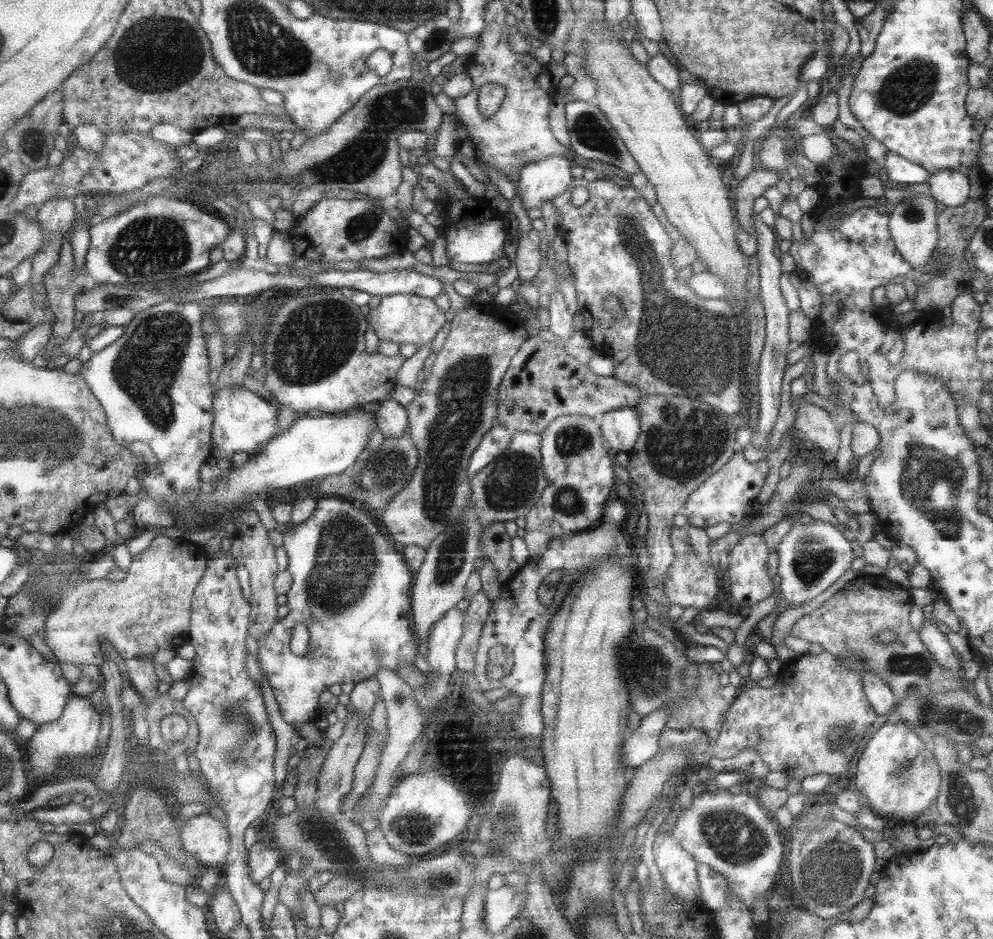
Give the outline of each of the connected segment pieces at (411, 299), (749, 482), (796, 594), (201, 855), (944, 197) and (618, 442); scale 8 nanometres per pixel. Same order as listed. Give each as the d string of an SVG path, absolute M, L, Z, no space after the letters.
M393 294L382 297L380 303L365 310L368 326L379 335L380 341L395 344L413 344L417 348L432 343L439 330L448 327L445 311L437 306L436 299L423 298L415 294Z
M738 449L721 468L709 475L696 490L689 494L681 510L686 516L687 524L690 522L693 526L702 529L718 522L737 524L741 518L748 515L745 506L750 500L751 502L756 500L766 476L766 458L751 463L743 458L741 450Z
M790 516L792 523L790 529L777 543L776 553L778 565L776 576L779 577L779 592L785 599L787 606L808 602L829 588L853 560L850 541L833 524L821 520L812 520L801 523L797 516Z
M203 812L181 823L179 839L185 852L206 867L223 869L232 849L227 824Z
M940 170L930 175L927 181L929 194L935 203L941 203L946 209L965 204L968 199L969 182L967 175L956 170Z
M621 407L603 413L597 425L611 450L627 452L639 434L639 415L633 408Z

